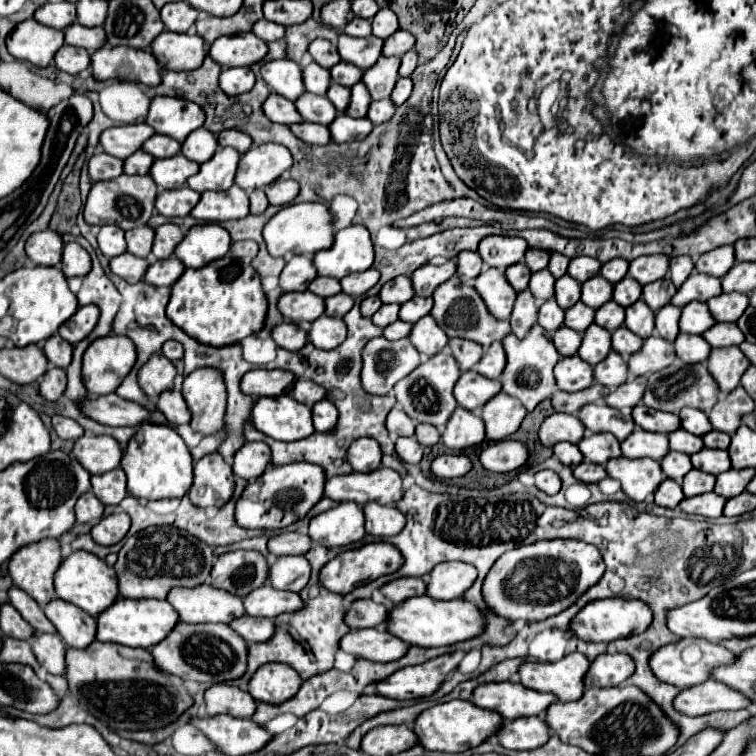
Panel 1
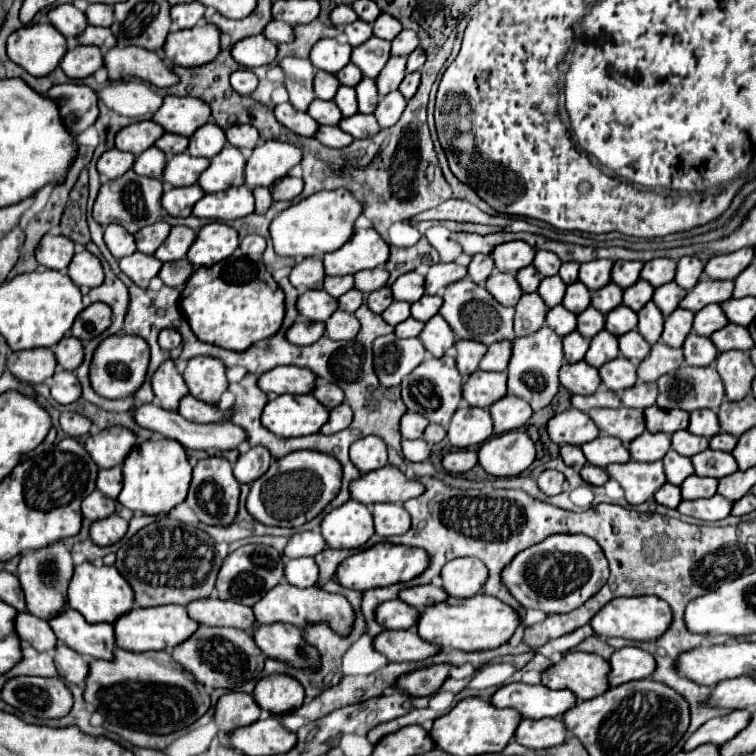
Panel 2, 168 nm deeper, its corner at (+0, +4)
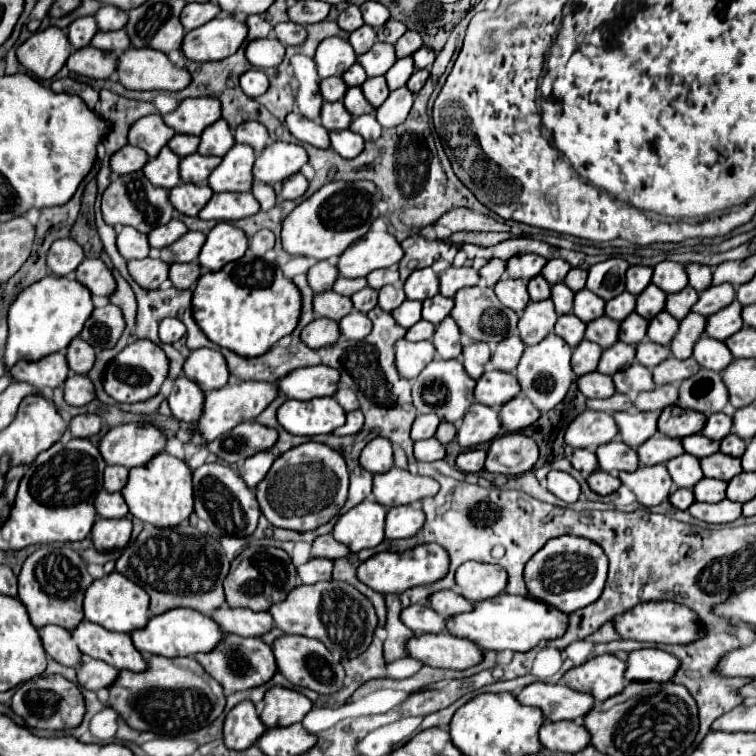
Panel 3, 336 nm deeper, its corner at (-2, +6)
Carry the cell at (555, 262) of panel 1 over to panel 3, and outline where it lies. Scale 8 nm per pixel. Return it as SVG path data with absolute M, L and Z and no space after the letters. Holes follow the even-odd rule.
M571 269L565 277L565 285L573 291L579 291L585 287L585 281L587 281L587 271L583 269Z

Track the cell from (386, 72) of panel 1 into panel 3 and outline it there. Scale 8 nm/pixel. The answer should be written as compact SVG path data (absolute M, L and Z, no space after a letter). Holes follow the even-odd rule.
M403 57L403 59L397 59L395 65L387 71L385 79L387 79L387 85L389 89L399 89L407 83L407 79L415 73L415 67L413 67L413 59L411 57Z

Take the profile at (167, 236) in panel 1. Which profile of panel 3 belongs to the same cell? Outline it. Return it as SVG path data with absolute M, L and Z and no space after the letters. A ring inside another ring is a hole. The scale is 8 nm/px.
M187 231L183 237L179 237L175 243L163 247L161 259L165 263L189 263L195 261L201 247L205 243L205 233L201 231Z

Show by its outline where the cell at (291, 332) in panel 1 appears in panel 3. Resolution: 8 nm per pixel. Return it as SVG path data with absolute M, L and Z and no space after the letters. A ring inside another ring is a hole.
M313 319L303 331L301 341L311 349L333 345L339 339L339 327L333 319Z

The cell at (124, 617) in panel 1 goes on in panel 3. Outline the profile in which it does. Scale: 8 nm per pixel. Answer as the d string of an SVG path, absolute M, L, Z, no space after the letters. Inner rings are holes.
M169 609L161 615L155 615L147 621L145 627L131 631L131 641L135 645L135 649L139 649L141 653L149 653L149 655L163 655L163 657L183 657L183 655L195 655L201 651L207 651L211 647L215 647L223 637L223 631L219 629L219 625L215 625L215 621L211 621L207 615L195 611L195 609Z

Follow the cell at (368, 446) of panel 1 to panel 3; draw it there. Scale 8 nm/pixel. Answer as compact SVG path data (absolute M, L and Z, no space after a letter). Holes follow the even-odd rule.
M375 437L375 441L369 441L359 455L359 465L363 469L367 469L369 473L389 471L393 467L391 441L383 439L383 437Z

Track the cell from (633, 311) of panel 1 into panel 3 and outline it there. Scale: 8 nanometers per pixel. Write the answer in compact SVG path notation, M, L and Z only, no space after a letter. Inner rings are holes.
M667 311L663 313L657 313L651 321L649 321L649 327L647 327L647 339L653 341L653 343L659 343L659 345L665 345L673 339L675 331L679 327L679 321L675 317L671 317Z

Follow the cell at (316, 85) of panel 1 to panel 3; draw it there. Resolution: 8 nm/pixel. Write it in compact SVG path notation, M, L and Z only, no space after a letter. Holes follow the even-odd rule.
M327 77L321 79L321 95L325 101L339 101L343 97L343 93L347 91L347 85L341 77Z

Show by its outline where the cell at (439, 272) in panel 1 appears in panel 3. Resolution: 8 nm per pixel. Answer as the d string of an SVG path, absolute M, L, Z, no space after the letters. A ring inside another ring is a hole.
M449 265L439 273L439 293L453 297L461 287L471 287L479 283L479 273L473 267L453 267Z

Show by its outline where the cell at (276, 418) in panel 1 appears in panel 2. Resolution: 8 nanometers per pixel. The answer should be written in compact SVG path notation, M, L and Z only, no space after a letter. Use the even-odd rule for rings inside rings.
M281 395L265 405L261 423L279 437L319 433L329 419L329 409L313 395Z

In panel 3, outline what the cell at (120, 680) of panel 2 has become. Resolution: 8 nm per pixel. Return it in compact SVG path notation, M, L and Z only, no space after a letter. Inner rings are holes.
M149 655L147 669L141 673L131 673L121 669L117 679L107 687L109 699L107 707L115 709L119 717L137 731L151 731L159 737L179 737L193 733L209 723L213 723L225 709L225 699L221 687L215 683L207 671L193 657L161 657Z

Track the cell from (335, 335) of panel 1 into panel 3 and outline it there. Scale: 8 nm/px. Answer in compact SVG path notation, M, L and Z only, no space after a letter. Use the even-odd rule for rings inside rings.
M353 309L349 315L345 315L339 321L339 331L341 331L343 337L359 341L359 339L367 337L367 333L371 331L371 321L365 313L359 313L359 311Z

